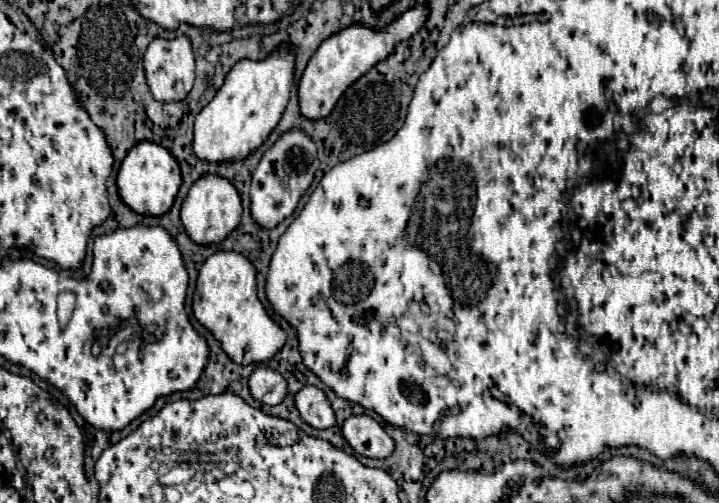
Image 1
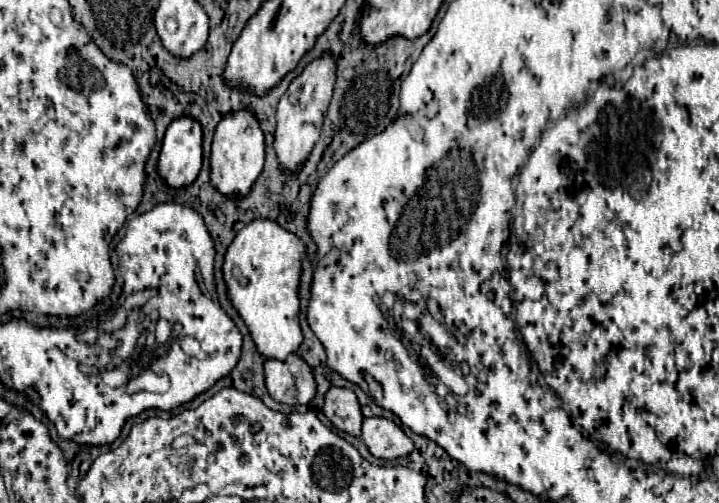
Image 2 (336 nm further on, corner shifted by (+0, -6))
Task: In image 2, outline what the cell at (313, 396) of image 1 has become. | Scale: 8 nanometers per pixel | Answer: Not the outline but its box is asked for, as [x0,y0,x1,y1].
[322,388,364,438]

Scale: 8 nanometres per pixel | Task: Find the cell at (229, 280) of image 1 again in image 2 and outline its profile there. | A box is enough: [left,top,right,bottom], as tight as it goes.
[222,220,304,360]

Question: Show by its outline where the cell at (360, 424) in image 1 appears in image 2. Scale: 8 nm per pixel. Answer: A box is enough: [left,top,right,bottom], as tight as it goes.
[362,418,414,460]

